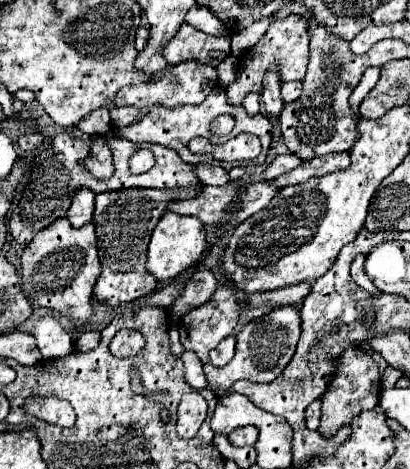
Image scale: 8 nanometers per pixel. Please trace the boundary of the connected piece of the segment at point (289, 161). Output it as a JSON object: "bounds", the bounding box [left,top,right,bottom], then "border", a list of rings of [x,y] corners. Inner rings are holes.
{"bounds":[262,154,302,180],"border":[[[286,154],[286,156],[278,156],[270,166],[268,170],[262,174],[262,180],[272,180],[284,172],[290,172],[294,168],[298,168],[298,164],[302,164],[302,160],[294,154]]]}

